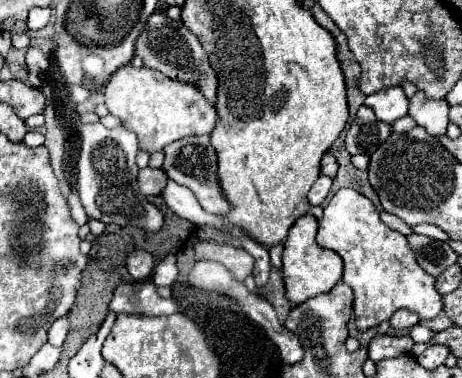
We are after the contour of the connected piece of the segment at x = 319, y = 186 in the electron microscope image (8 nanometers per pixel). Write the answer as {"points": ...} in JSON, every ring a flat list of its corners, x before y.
{"points":[[320,175,320,177,314,181,312,189,308,191,308,203,310,203,310,205,322,205,322,203,326,201,328,193,330,193,330,187,332,187,332,179]]}

